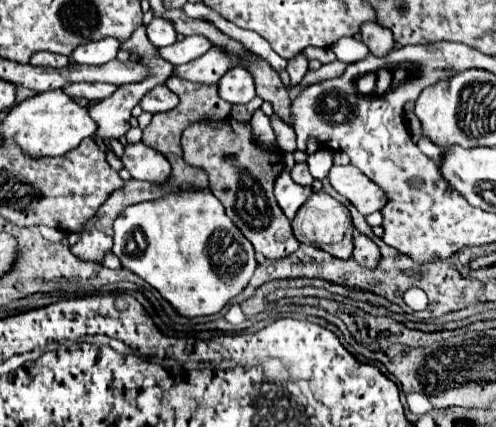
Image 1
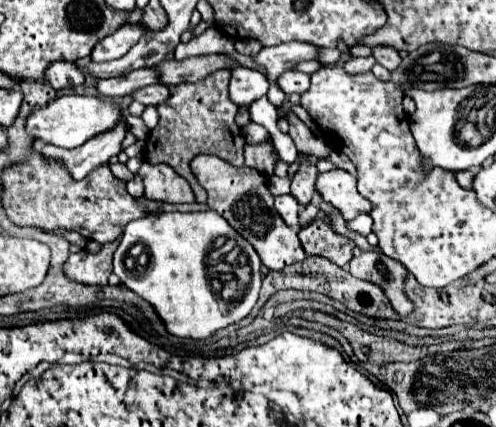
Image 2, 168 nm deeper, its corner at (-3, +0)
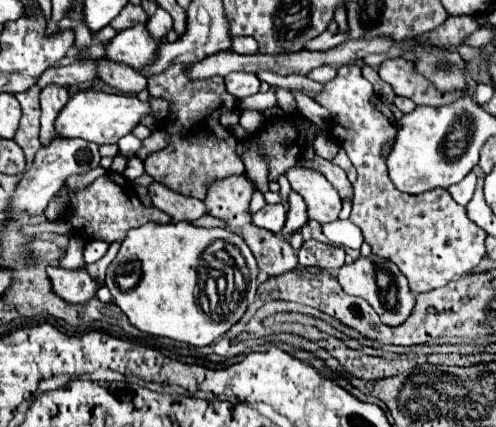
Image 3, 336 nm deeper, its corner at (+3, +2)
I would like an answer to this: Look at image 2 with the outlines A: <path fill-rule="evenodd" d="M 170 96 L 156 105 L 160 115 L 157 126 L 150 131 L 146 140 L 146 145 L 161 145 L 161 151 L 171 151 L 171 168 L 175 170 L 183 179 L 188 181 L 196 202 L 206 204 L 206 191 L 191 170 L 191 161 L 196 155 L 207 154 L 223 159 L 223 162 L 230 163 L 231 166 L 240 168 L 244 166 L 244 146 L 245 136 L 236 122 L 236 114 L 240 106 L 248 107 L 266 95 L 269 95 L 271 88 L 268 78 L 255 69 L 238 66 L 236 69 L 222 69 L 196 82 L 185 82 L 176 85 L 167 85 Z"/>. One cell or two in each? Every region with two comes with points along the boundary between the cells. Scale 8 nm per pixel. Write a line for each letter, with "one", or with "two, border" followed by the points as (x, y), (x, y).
A: two, border (232, 70), (227, 87), (228, 94), (239, 106)

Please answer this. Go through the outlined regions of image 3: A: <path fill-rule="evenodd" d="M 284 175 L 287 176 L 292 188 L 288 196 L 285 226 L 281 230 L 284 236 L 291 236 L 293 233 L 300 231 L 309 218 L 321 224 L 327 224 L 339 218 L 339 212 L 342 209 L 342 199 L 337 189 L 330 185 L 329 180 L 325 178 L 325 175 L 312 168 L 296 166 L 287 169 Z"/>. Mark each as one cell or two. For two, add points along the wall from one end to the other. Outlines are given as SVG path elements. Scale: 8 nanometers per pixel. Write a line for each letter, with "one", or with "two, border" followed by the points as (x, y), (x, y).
A: two, border (292, 188), (302, 197), (308, 218)

